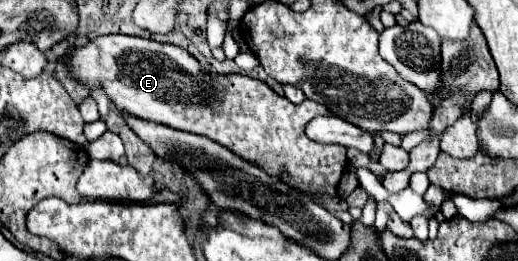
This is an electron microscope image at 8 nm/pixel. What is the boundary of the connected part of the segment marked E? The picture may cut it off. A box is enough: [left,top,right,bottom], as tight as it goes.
[65,34,347,194]

